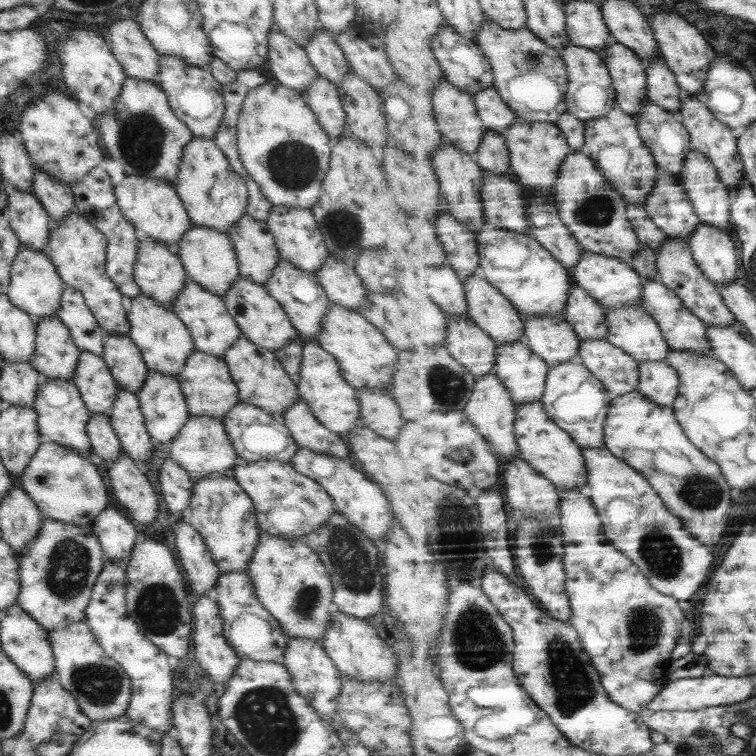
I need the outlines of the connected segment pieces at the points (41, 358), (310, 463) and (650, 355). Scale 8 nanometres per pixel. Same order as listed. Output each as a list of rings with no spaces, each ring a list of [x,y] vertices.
[[[57,316],[36,317],[34,320],[36,341],[30,364],[43,378],[70,380],[80,357],[70,330]]]
[[[298,448],[296,455],[290,459],[292,468],[301,472],[303,475],[309,476],[312,480],[315,480],[326,492],[333,498],[333,504],[337,512],[344,515],[344,518],[350,524],[358,527],[368,540],[376,542],[376,540],[382,540],[389,534],[391,522],[393,522],[393,512],[389,505],[389,500],[384,496],[383,490],[377,483],[374,483],[366,474],[358,471],[353,466],[353,462],[342,461],[342,459],[336,459],[334,456],[326,455],[322,460],[318,458],[318,453],[310,451],[306,448]]]
[[[643,305],[608,308],[607,324],[610,328],[608,340],[610,340],[612,344],[617,345],[618,348],[622,348],[634,356],[641,364],[668,361],[668,356],[671,352],[669,341],[664,337],[664,332],[658,320],[654,319]]]

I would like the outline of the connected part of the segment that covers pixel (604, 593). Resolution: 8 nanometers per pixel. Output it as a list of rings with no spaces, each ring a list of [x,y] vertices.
[[[573,488],[561,492],[562,532],[565,539],[567,589],[573,604],[573,619],[570,621],[579,631],[580,640],[592,655],[595,667],[601,672],[603,684],[610,698],[629,708],[632,712],[644,712],[650,703],[671,681],[669,669],[673,667],[672,656],[683,638],[683,604],[674,596],[668,596],[652,586],[649,579],[634,560],[620,552],[605,533],[601,512],[587,489]]]

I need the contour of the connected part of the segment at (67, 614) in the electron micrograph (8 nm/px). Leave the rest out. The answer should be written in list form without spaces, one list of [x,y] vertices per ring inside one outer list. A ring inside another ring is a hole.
[[[43,518],[36,538],[18,552],[20,590],[17,603],[48,631],[83,620],[93,584],[105,565],[103,548],[91,527]]]

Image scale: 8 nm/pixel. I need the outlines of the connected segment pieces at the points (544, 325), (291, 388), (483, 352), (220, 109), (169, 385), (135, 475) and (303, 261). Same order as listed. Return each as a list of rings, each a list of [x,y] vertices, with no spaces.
[[[534,315],[525,321],[525,340],[530,349],[542,356],[551,368],[570,363],[579,356],[582,340],[565,318]]]
[[[240,334],[238,341],[226,350],[223,360],[228,365],[230,377],[239,389],[239,402],[253,404],[281,420],[285,410],[297,401],[299,395],[297,384],[289,378],[276,355],[274,351],[250,343],[246,336]]]
[[[470,314],[464,317],[448,316],[449,332],[446,346],[450,354],[479,380],[496,371],[498,344],[485,329],[476,324]]]
[[[160,54],[159,67],[161,69],[158,71],[155,82],[160,83],[162,90],[166,93],[172,112],[174,112],[183,124],[186,124],[186,127],[192,132],[192,135],[196,138],[213,140],[216,133],[218,133],[218,127],[220,127],[220,122],[225,111],[222,87],[220,88],[220,83],[213,76],[194,76],[194,74],[188,74],[190,68],[186,68],[187,65],[183,58]]]
[[[148,370],[146,381],[144,381],[144,385],[140,387],[136,396],[139,400],[140,410],[144,415],[148,434],[158,442],[170,444],[177,437],[190,415],[178,378],[172,377],[172,375],[164,375],[159,370]]]
[[[124,450],[108,467],[111,494],[118,500],[119,508],[123,508],[136,525],[150,526],[158,514],[159,495],[148,481],[145,470]]]
[[[273,206],[271,213],[265,220],[269,231],[275,238],[275,245],[279,258],[291,262],[300,270],[314,272],[325,263],[329,258],[329,252],[324,244],[321,232],[318,230],[316,219],[308,208],[288,208],[282,206]]]

